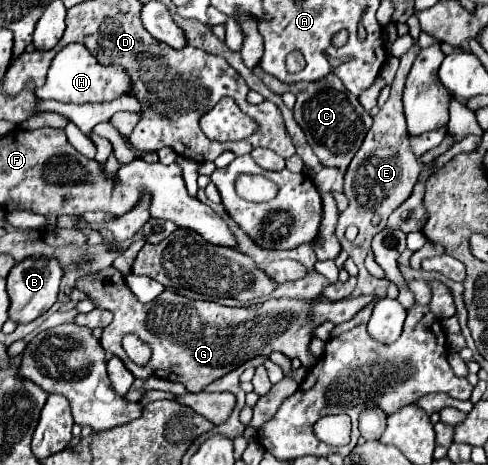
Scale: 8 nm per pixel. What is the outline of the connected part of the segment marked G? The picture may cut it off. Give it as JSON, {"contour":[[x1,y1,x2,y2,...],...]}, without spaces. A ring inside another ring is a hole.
{"contour":[[109,267,77,279,75,285,83,291,95,307,113,311,113,321,108,325,100,338,101,345,107,353,117,355,125,367,137,377,147,379,151,375,179,381,189,391,203,391,209,383,233,371,241,363,257,357,271,355,273,351,285,353,287,357,299,357,303,367,311,369,315,357,309,353,309,341,313,337,315,323,331,321,335,325,345,323,355,317,365,305,375,303,377,297,351,297,341,301,299,301,299,299,267,299,249,307,223,307,213,301,193,301,185,299,179,293,165,289,157,299,141,305,129,285,125,285,123,273,115,267],[133,333,151,349,151,359,147,365,137,365,125,353,121,339]]}

